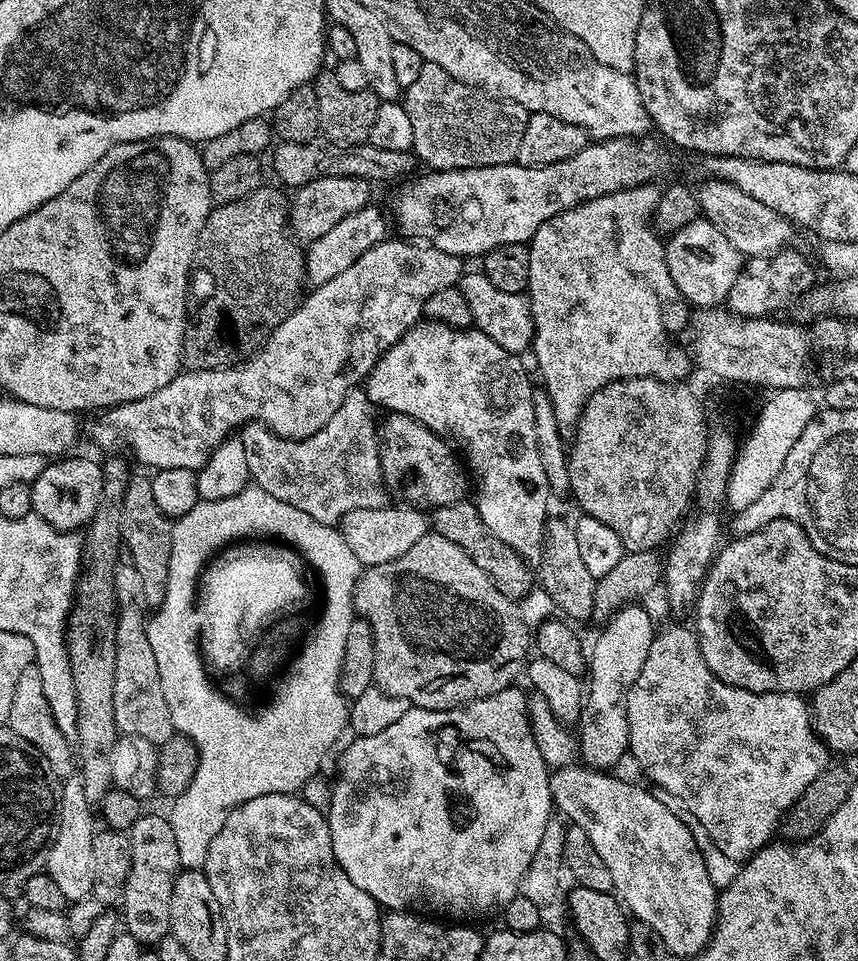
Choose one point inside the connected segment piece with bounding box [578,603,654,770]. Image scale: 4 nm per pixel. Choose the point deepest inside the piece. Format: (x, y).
(617, 658)

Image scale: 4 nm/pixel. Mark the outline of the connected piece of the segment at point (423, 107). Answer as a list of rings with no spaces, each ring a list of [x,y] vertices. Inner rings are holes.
[[[425,62],[418,78],[403,89],[402,103],[414,130],[412,152],[421,165],[437,172],[502,166],[519,157],[529,113],[509,100],[487,96],[466,82],[458,82],[442,66]]]

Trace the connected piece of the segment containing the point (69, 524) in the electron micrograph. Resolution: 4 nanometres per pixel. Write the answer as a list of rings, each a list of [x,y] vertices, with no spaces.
[[[68,454],[45,463],[42,474],[38,474],[38,478],[30,485],[32,512],[50,522],[50,526],[60,532],[75,532],[91,524],[102,494],[103,467],[84,456],[72,455],[76,454]]]

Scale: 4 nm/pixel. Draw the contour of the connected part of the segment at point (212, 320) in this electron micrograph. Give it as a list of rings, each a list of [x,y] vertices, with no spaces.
[[[261,186],[230,206],[216,204],[200,230],[187,286],[182,361],[187,371],[228,368],[248,359],[302,299],[306,285],[306,252],[290,231],[289,197],[276,188]]]

